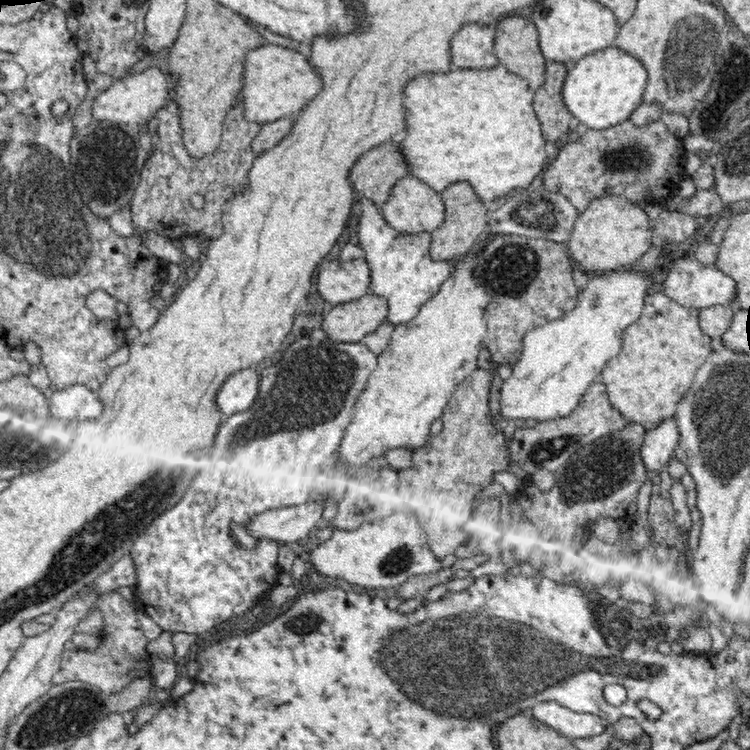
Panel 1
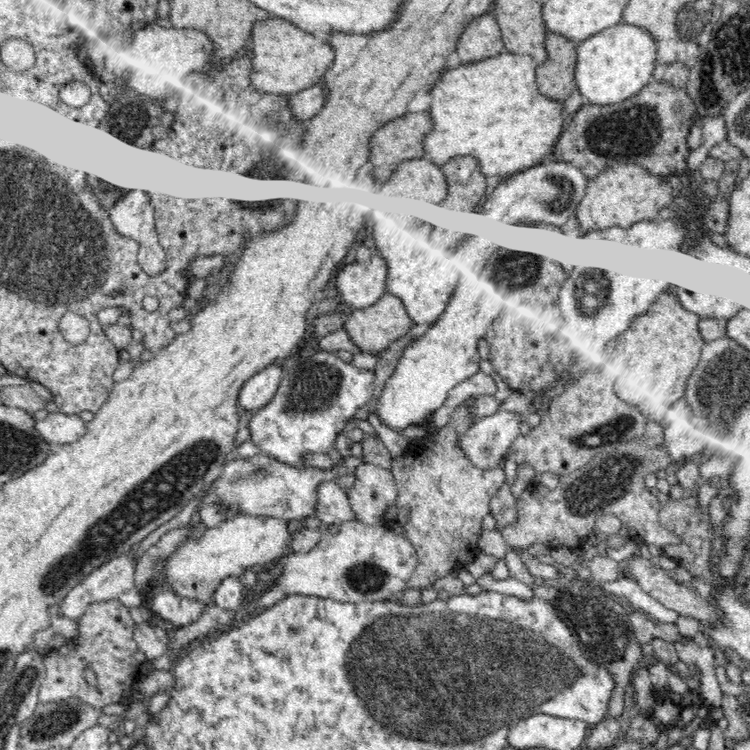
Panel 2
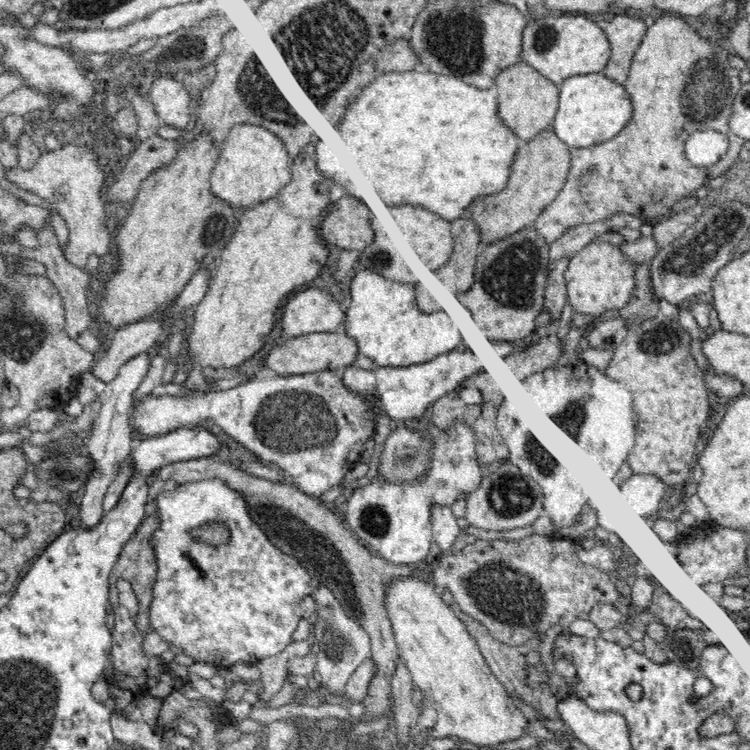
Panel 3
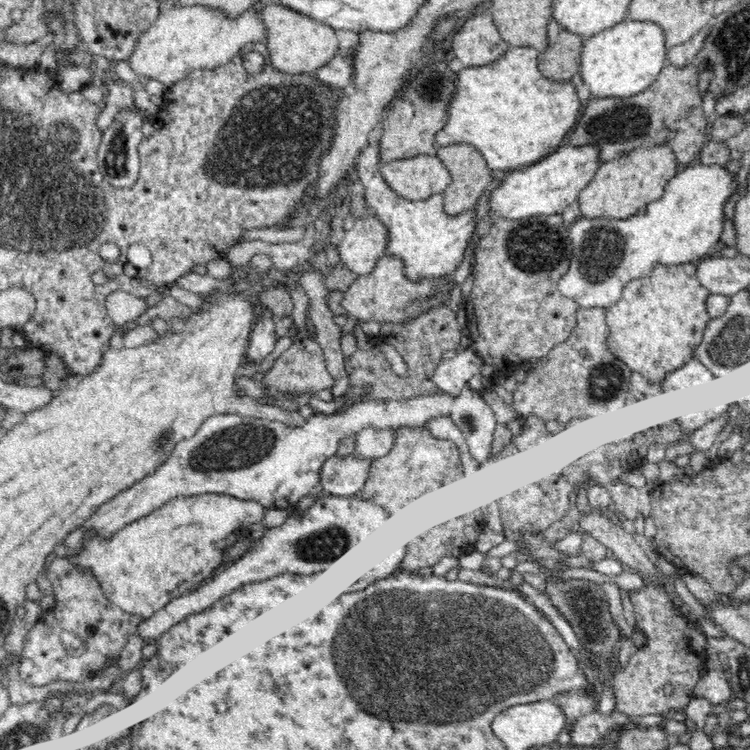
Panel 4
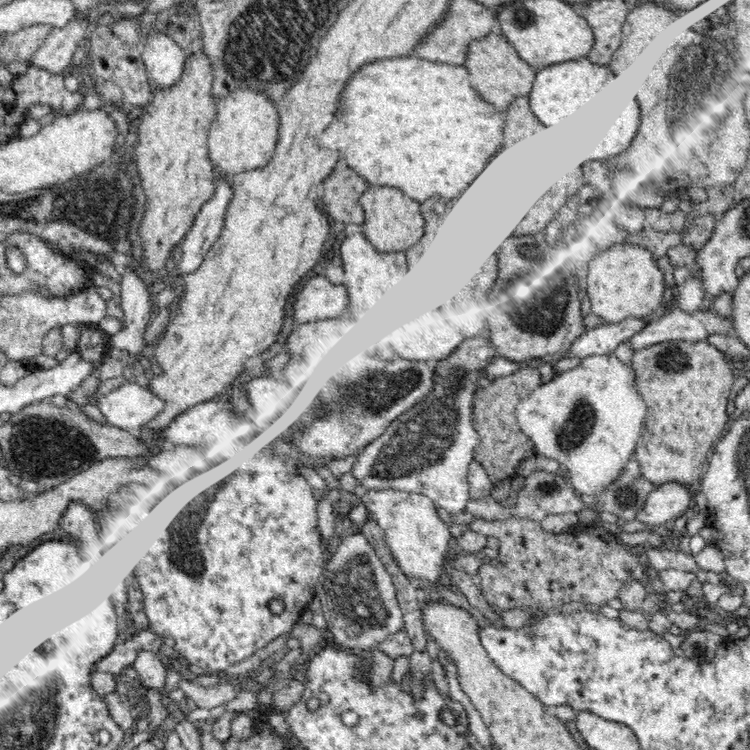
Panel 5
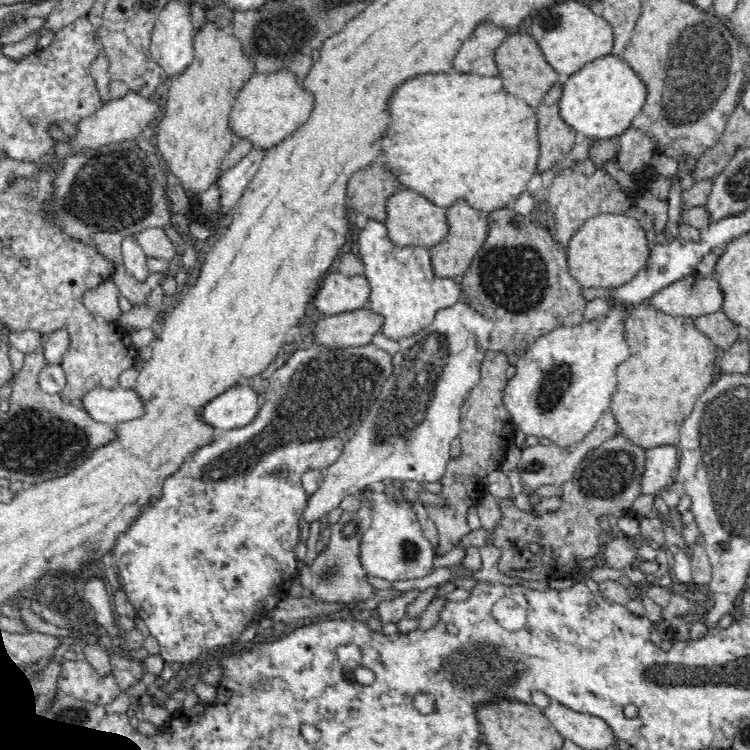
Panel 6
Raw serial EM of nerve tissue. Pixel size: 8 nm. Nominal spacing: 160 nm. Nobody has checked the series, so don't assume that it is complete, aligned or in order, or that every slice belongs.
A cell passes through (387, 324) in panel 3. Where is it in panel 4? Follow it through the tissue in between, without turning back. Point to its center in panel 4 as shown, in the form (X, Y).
(433, 246)

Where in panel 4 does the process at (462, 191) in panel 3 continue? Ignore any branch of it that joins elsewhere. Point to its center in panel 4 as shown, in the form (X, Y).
(515, 117)

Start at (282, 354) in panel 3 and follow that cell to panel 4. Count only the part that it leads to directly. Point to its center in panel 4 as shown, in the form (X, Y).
(386, 295)

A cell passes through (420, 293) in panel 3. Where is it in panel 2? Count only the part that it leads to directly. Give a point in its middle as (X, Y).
(467, 185)

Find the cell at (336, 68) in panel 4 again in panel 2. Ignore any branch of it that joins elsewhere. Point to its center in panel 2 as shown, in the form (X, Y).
(304, 105)

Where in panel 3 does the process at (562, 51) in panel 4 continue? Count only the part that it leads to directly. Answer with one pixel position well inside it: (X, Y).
(539, 172)

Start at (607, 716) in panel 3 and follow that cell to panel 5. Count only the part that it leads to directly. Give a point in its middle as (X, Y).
(614, 740)

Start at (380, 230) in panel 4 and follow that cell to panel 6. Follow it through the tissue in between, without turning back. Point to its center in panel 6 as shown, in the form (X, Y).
(339, 295)

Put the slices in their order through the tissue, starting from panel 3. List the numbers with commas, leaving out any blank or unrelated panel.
3, 5, 6, 1, 2, 4

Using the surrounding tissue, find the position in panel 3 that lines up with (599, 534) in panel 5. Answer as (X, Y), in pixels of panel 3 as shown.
(570, 530)

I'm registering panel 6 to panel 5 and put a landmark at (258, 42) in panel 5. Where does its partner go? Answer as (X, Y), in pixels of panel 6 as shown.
(277, 54)

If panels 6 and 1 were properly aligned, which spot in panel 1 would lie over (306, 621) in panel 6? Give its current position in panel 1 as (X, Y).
(312, 623)

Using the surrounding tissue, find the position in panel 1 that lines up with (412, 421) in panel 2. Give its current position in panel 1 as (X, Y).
(401, 408)

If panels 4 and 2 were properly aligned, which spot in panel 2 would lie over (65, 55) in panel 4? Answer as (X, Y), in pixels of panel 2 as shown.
(83, 50)

